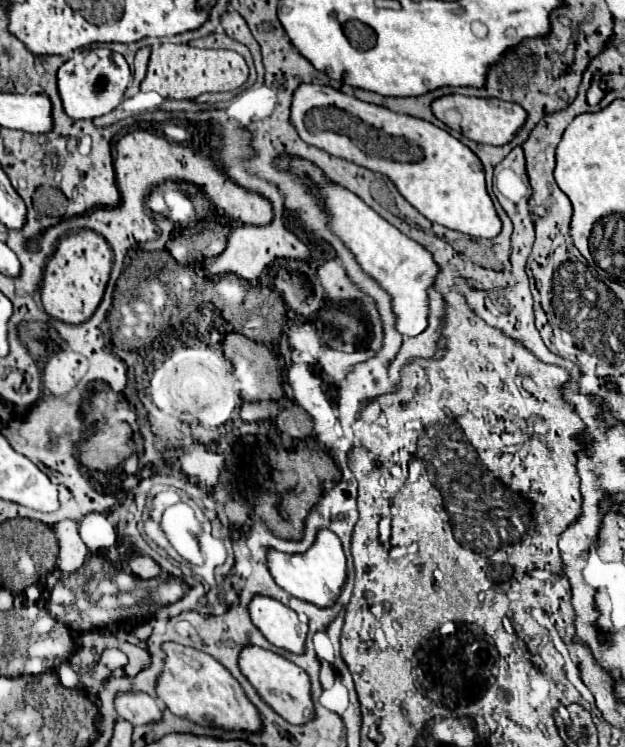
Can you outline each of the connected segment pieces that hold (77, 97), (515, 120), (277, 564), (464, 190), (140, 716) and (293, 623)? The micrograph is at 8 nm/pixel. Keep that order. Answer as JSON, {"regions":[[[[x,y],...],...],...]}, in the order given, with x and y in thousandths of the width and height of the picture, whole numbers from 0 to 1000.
{"regions":[[[[138,64],[93,91],[90,107],[102,150],[115,161],[147,161],[154,155],[173,153],[192,139],[202,118],[208,115],[208,91],[198,75],[189,70],[173,64]]],[[[717,126],[717,129],[691,134],[691,150],[717,171],[742,179],[746,185],[758,190],[787,193],[787,195],[803,195],[816,190],[822,177],[842,163],[842,150],[835,142],[822,137],[806,137],[797,131],[758,131],[758,129]]],[[[512,707],[506,712],[502,728],[483,742],[461,742],[461,739],[429,734],[426,758],[432,763],[432,771],[448,787],[506,811],[528,811],[538,803],[544,784],[550,782],[550,774],[554,774],[554,747],[547,739],[544,720],[531,715],[525,707]]],[[[506,112],[474,118],[464,163],[490,193],[621,236],[637,257],[688,297],[758,319],[790,319],[800,311],[765,209],[714,174]]],[[[186,926],[182,932],[186,956],[208,969],[237,969],[250,967],[259,959],[253,940],[234,926]]],[[[406,795],[397,806],[397,822],[432,862],[477,876],[486,873],[493,835],[480,833],[470,817],[432,798]]]]}

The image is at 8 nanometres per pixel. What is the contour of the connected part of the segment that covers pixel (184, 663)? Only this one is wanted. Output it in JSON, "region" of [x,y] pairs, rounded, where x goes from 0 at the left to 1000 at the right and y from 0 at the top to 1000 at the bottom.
{"region":[[[262,859],[259,873],[266,878],[262,897],[250,910],[250,929],[275,956],[365,977],[416,977],[413,950],[346,881],[282,859]]]}

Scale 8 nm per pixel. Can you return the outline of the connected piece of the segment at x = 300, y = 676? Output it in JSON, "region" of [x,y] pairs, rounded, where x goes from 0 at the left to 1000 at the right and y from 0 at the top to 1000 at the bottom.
{"region":[[[390,865],[384,870],[381,892],[387,902],[397,908],[397,913],[410,921],[416,934],[429,940],[429,945],[448,956],[464,969],[486,969],[502,959],[499,937],[496,937],[496,910],[483,894],[477,894],[470,886],[458,884],[448,876],[438,876],[432,870],[422,870],[416,865]]]}

